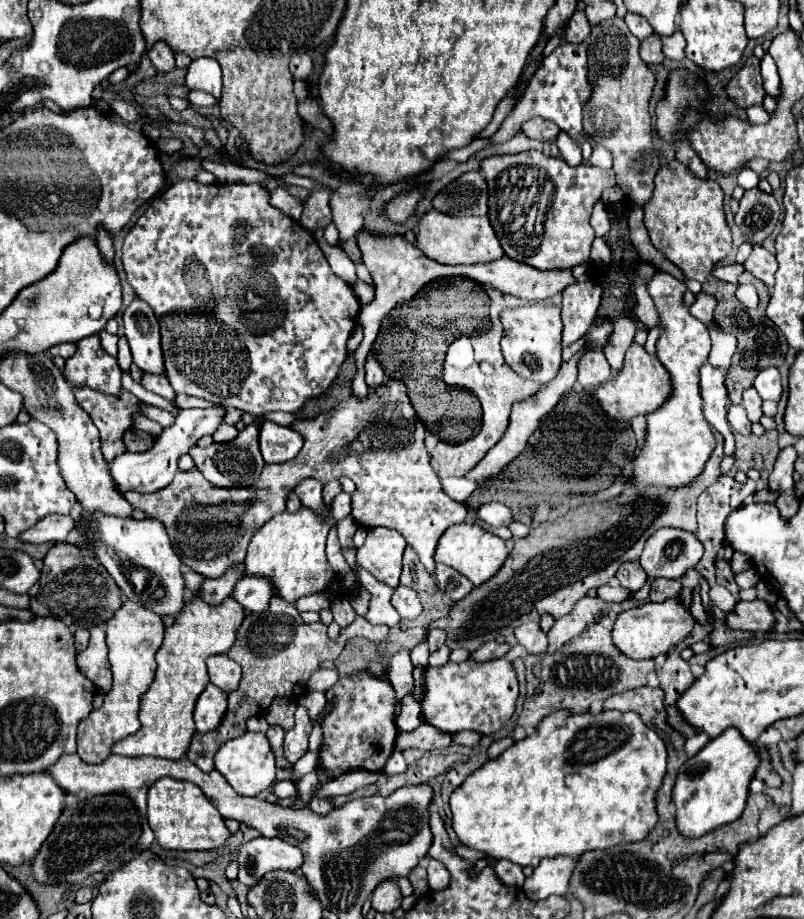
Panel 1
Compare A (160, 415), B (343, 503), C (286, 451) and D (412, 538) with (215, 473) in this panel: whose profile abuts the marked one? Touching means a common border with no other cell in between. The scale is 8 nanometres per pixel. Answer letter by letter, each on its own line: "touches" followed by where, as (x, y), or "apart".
A: apart
B: apart
C: touches (259, 436)
D: touches (227, 487)

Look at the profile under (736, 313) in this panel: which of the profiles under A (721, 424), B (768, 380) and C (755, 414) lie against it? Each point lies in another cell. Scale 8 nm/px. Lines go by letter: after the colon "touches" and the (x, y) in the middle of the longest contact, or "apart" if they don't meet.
A: touches (726, 388)
B: touches (758, 371)
C: touches (742, 394)

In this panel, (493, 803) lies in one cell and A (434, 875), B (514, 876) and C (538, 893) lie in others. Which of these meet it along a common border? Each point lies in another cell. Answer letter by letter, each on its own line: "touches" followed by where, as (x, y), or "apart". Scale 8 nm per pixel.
A: apart
B: touches (510, 860)
C: touches (555, 857)

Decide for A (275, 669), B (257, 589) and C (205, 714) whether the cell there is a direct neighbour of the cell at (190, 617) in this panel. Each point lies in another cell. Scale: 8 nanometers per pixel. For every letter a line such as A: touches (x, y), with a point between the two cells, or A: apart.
A: touches (236, 633)
B: touches (239, 602)
C: touches (195, 706)

